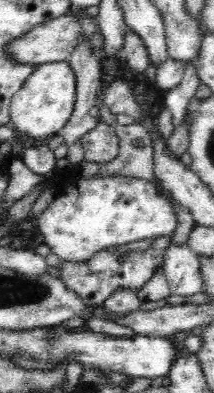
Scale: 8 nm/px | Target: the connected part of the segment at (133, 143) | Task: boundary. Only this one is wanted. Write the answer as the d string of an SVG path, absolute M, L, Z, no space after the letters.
M98 93L97 98L95 98L95 105L100 111L100 121L109 124L117 133L117 136L119 137L119 152L111 162L103 163L103 168L94 168L93 162L83 160L79 166L81 167L81 176L93 178L98 176L121 175L125 177L143 178L147 181L155 181L155 183L159 185L159 191L161 191L163 195L169 195L169 193L161 187L159 180L154 175L153 147L152 140L148 135L148 132L140 125L139 122L129 125L119 124L116 114L109 112L109 108L104 105L101 95Z

